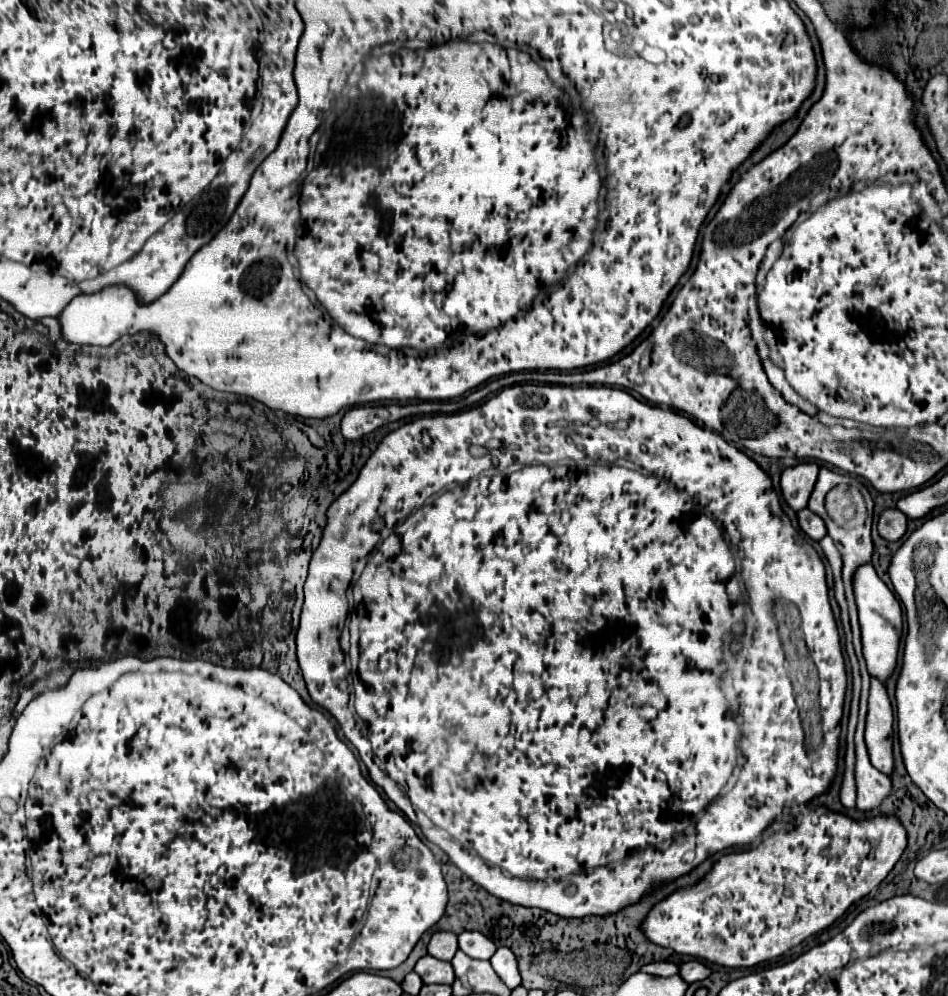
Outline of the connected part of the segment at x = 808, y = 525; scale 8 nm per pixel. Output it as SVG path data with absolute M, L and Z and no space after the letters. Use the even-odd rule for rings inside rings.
M803 509L803 511L797 513L797 517L799 517L801 529L803 529L813 541L821 541L821 539L827 535L827 527L825 527L823 519L821 519L819 515L815 515L813 511Z

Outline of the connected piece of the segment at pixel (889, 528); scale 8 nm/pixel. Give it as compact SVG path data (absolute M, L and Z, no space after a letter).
M885 509L879 517L879 535L887 541L899 541L907 531L907 517L899 509Z

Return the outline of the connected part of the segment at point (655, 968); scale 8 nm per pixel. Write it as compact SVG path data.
M659 961L659 963L645 965L641 971L649 973L649 975L657 975L657 977L671 977L671 975L679 973L679 965L677 963L669 963L669 961Z

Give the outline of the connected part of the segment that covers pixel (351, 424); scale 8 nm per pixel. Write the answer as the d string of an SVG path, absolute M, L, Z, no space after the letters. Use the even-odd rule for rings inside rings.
M355 407L349 409L341 421L341 433L345 439L359 439L387 421L381 421L381 417L375 413L375 407Z

